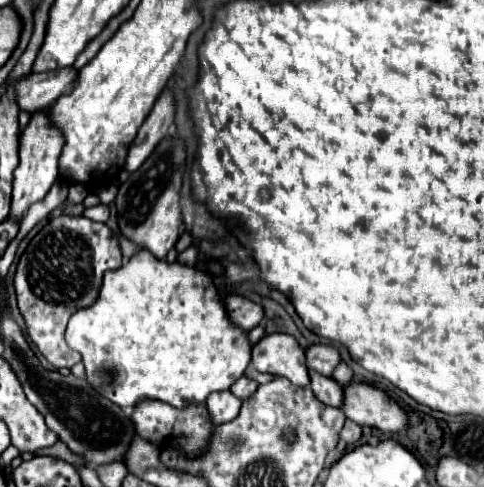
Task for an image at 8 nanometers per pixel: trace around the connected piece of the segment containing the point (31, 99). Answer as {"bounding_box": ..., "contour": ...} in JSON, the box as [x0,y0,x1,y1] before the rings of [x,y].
{"bounding_box":[16,67,78,113],"contour":[[[62,67],[58,71],[28,75],[16,87],[20,109],[34,113],[38,109],[50,107],[58,97],[74,89],[76,77],[78,71],[74,67]]]}

